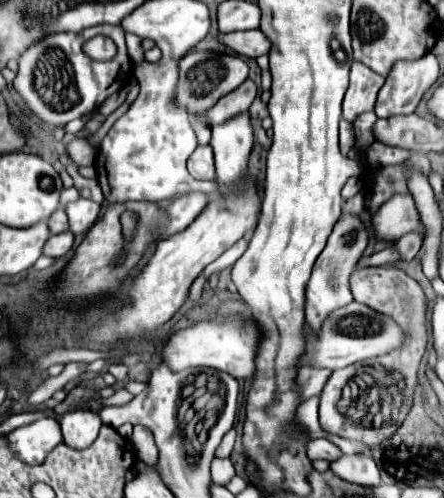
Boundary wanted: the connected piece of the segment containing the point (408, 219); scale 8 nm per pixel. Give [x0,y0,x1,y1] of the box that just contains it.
[370,193,426,241]

